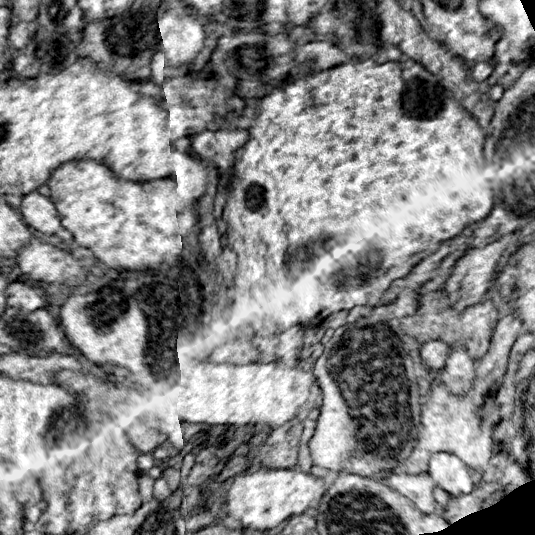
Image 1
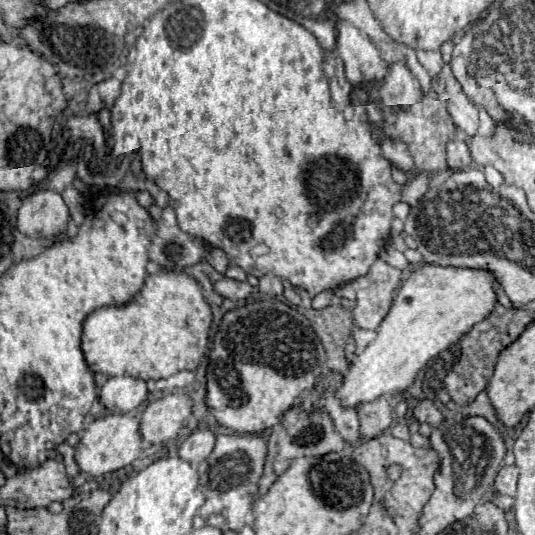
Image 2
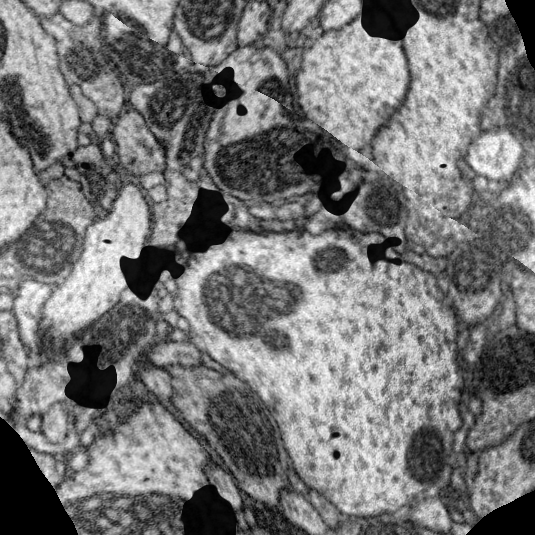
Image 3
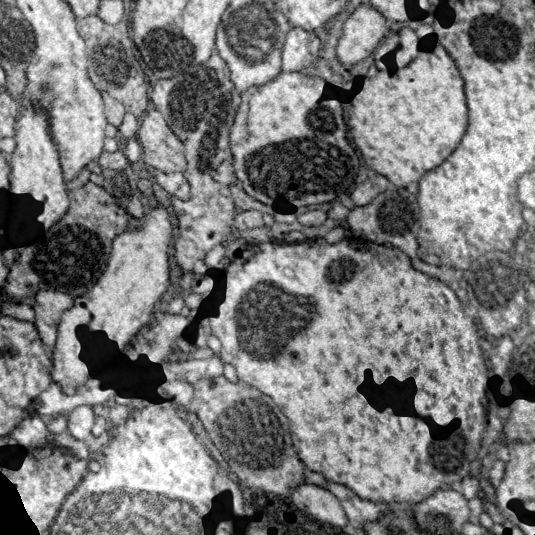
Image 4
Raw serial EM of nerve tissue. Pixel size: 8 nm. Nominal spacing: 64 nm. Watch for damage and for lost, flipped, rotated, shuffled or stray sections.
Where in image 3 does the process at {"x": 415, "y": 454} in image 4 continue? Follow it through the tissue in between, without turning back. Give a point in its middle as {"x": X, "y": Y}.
{"x": 363, "y": 368}

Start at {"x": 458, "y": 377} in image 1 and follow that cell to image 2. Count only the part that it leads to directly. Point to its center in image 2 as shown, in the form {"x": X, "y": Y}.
{"x": 465, "y": 113}

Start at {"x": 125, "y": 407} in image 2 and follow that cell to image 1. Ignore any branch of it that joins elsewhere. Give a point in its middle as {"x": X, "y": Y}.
{"x": 38, "y": 213}

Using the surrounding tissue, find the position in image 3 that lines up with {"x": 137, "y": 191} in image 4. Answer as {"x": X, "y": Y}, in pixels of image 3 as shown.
{"x": 113, "y": 188}

